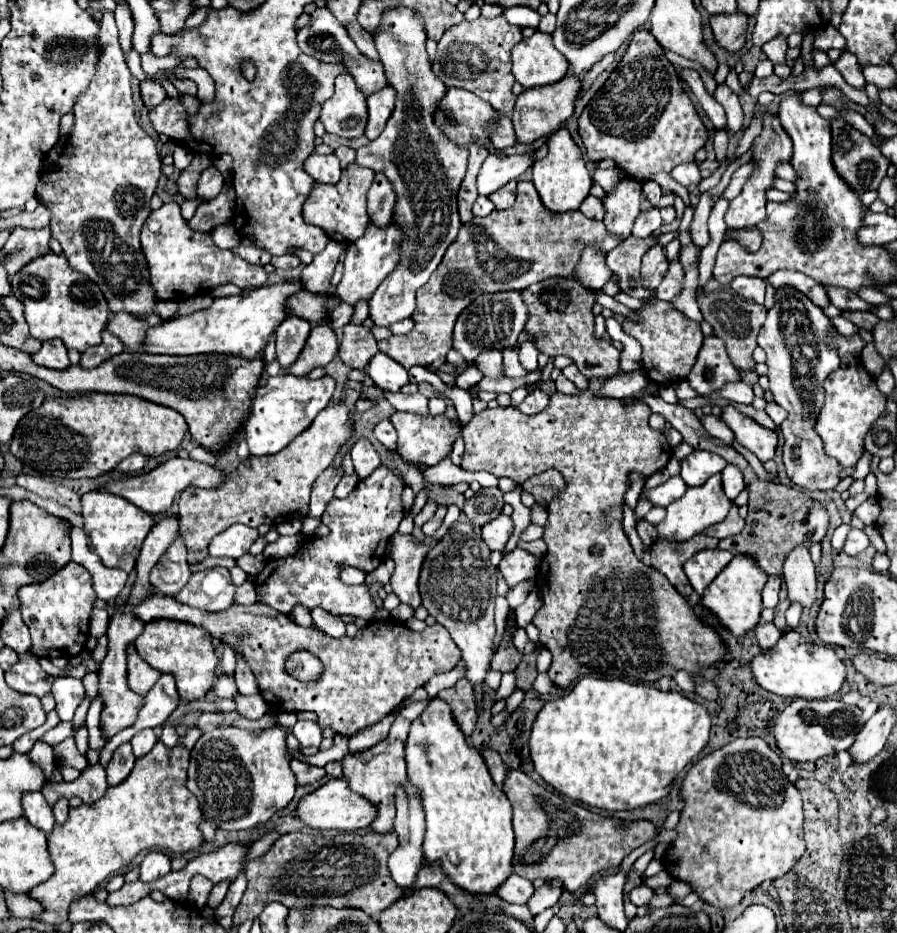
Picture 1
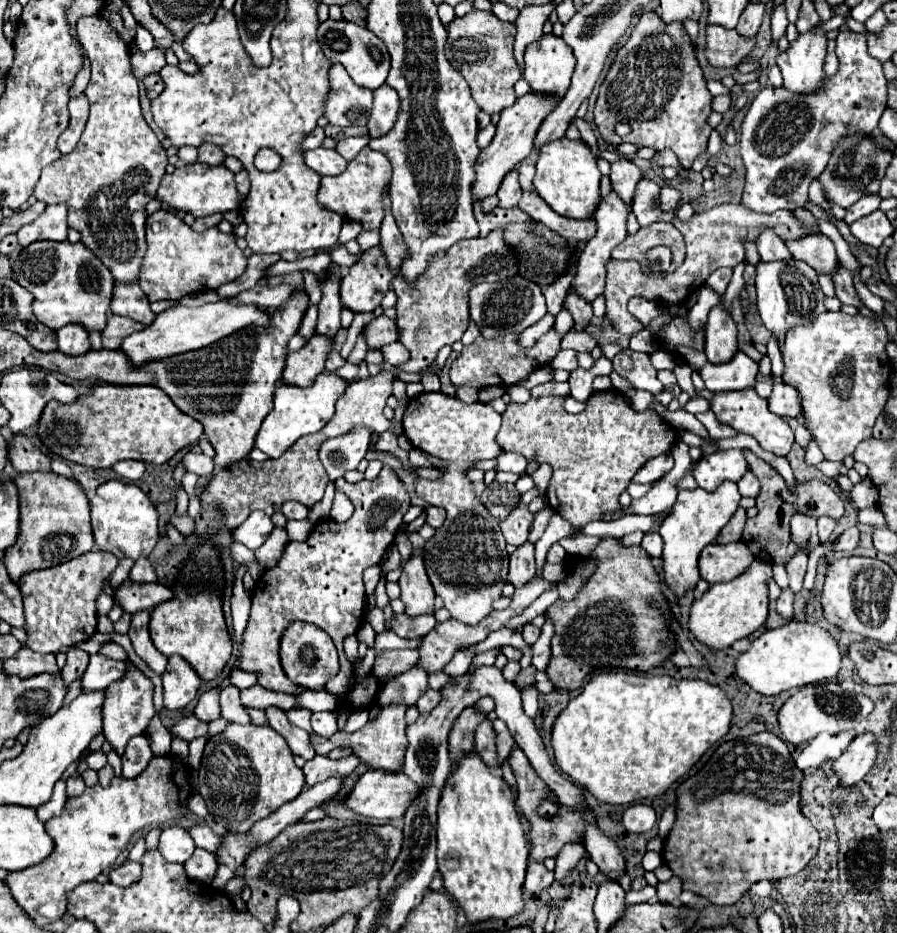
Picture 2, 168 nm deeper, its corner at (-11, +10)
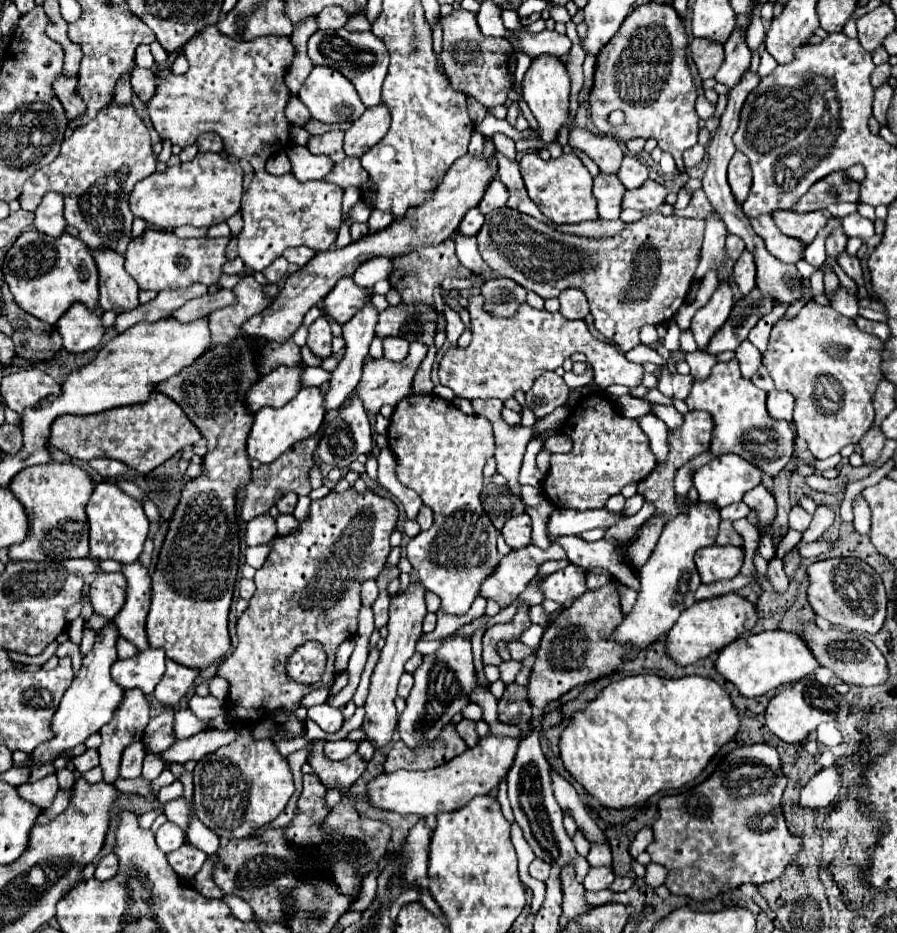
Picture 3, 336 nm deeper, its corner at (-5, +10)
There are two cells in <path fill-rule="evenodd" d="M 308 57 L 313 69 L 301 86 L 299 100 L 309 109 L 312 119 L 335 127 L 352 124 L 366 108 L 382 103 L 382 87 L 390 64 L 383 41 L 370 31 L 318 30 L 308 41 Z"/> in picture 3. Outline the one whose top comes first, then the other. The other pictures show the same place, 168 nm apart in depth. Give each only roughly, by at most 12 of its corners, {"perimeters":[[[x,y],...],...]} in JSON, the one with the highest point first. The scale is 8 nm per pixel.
{"perimeters":[[[318,30],[313,65],[353,85],[365,108],[382,103],[390,55],[370,31]],[[313,66],[299,100],[312,119],[352,124],[366,109],[351,82]]]}

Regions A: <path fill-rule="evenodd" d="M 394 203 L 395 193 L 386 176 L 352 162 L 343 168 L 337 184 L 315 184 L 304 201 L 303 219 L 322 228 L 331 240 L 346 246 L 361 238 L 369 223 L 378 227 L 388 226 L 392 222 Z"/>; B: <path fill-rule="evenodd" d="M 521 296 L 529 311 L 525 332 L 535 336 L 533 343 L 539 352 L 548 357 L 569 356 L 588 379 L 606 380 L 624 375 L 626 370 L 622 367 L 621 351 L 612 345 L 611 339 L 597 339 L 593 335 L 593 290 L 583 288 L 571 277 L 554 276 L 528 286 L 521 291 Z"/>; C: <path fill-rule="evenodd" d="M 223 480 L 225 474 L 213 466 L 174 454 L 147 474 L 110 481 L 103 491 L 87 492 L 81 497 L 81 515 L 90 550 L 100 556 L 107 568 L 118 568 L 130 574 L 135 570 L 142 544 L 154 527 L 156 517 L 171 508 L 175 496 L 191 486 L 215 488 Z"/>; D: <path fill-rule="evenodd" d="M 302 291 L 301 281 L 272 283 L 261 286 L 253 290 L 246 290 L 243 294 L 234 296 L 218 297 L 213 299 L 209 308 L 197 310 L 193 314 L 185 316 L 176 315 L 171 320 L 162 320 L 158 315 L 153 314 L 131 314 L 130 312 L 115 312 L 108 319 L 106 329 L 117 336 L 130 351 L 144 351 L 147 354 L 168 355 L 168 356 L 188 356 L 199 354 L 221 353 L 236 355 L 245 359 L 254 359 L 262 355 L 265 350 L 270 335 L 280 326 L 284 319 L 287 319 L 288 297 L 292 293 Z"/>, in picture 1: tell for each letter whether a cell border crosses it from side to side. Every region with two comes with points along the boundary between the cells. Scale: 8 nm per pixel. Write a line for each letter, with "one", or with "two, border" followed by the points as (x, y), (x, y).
A: two, border (376, 173), (366, 192), (366, 213), (370, 222)
B: one
C: two, border (104, 490), (121, 495), (131, 503), (156, 516)
D: two, border (164, 321), (149, 327), (145, 331), (144, 339), (140, 344), (141, 350)

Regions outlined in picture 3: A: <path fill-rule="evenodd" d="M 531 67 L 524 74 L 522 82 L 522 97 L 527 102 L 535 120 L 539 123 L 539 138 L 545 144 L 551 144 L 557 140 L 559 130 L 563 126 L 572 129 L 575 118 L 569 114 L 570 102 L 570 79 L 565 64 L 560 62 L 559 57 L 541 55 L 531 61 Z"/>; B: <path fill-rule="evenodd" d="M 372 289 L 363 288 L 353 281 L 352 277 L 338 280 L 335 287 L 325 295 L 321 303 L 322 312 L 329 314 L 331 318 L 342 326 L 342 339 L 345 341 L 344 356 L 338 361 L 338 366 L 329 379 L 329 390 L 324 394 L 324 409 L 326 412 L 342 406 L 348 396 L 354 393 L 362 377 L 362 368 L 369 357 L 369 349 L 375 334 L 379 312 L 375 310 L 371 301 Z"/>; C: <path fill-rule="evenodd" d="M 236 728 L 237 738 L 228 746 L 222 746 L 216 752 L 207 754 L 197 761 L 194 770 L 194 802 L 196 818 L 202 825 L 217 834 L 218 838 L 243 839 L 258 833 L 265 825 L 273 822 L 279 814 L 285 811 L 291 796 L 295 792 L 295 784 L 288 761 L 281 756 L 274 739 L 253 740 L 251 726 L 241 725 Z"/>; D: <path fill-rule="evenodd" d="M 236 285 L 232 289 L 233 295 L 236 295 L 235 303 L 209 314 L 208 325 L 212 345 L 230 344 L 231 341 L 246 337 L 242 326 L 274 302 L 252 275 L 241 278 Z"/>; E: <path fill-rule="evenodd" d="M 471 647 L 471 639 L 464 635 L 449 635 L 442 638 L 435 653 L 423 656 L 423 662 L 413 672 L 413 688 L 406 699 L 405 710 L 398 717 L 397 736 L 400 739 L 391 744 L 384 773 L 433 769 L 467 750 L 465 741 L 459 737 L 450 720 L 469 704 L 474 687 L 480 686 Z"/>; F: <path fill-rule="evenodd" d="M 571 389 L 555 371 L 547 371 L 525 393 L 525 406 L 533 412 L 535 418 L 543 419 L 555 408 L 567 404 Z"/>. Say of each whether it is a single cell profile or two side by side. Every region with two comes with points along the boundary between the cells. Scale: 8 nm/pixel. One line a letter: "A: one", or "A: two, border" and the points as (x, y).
A: one
B: two, border (370, 296), (364, 305), (342, 326)
C: one
D: one
E: two, border (449, 723), (443, 727), (430, 745), (409, 748), (399, 739)
F: one

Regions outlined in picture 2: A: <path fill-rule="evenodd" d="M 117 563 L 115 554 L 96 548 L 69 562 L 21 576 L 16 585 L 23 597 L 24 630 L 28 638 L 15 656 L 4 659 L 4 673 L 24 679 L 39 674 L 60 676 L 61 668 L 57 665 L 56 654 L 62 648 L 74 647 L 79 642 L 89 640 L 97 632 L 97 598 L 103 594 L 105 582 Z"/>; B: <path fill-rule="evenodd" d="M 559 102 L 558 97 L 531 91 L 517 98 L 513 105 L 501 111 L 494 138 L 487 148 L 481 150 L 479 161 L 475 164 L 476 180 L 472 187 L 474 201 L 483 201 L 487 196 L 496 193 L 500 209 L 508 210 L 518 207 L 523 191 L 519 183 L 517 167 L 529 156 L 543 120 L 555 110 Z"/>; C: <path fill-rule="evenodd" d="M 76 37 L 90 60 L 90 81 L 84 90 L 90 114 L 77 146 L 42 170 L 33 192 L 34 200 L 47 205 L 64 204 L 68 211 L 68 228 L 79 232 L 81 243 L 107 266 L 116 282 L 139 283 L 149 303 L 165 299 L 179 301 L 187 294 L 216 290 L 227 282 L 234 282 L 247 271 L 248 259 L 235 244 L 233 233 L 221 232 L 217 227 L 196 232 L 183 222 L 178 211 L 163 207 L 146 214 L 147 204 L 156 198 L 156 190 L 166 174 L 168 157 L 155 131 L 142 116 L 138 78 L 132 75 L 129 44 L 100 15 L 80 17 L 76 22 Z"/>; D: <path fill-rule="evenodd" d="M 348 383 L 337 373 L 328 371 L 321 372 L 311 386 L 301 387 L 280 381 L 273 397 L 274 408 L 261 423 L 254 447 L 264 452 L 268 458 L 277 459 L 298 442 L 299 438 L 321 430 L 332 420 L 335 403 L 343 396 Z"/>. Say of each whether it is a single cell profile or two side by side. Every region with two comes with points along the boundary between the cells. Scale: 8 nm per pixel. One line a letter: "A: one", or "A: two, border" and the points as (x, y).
A: two, border (24, 646), (36, 652), (52, 652), (55, 654)
B: two, border (516, 168), (513, 168), (500, 181), (496, 192)
C: two, border (148, 215), (145, 220), (146, 249), (138, 275), (138, 282)
D: one

